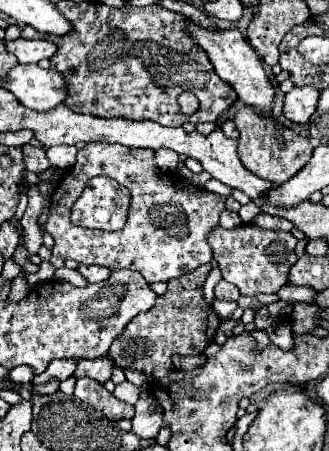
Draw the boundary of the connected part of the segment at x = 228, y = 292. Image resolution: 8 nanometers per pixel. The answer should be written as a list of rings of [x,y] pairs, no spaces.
[[[220,280],[220,282],[216,284],[214,294],[216,294],[216,298],[218,298],[218,300],[238,300],[238,296],[240,296],[238,288],[236,288],[236,286],[232,286],[232,284],[230,284],[230,282],[226,282],[226,280]]]

